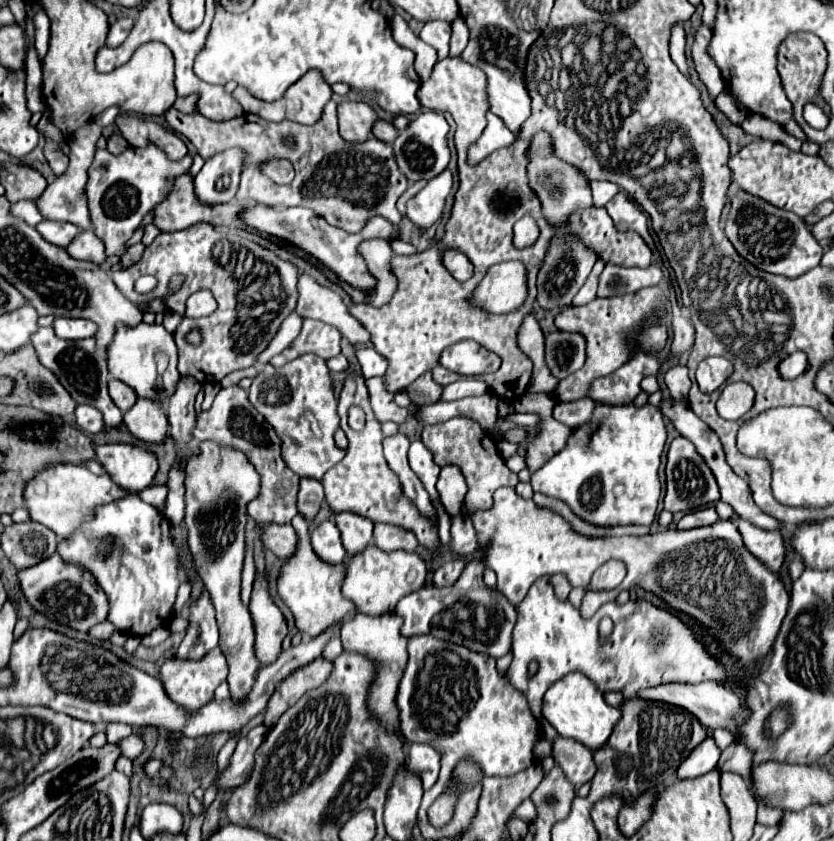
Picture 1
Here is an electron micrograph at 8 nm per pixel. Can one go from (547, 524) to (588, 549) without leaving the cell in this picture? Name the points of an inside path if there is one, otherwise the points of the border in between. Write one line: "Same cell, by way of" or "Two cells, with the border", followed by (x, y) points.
Same cell, by way of (569, 542)

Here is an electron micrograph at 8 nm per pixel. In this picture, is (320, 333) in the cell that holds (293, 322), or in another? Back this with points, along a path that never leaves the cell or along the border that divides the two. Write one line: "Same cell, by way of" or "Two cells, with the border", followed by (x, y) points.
Two cells, with the border (270, 363), (274, 356), (283, 352), (298, 337), (303, 326), (303, 320)

